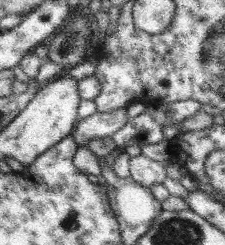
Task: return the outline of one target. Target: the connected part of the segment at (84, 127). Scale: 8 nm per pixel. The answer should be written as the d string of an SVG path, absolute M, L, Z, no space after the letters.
M127 107L111 112L95 112L85 119L79 119L77 128L71 135L78 146L87 146L93 137L113 136L130 120L126 111Z

